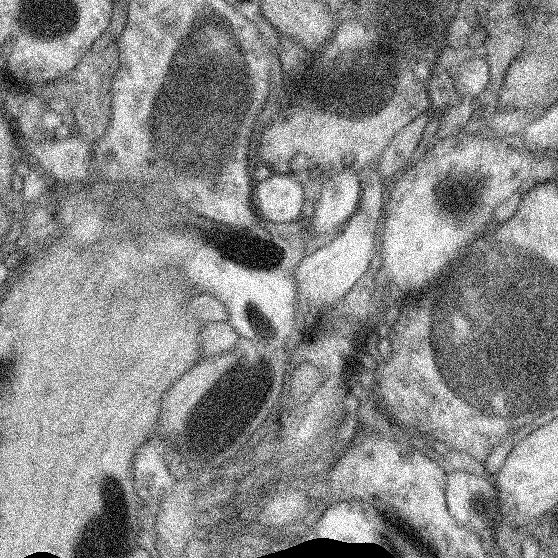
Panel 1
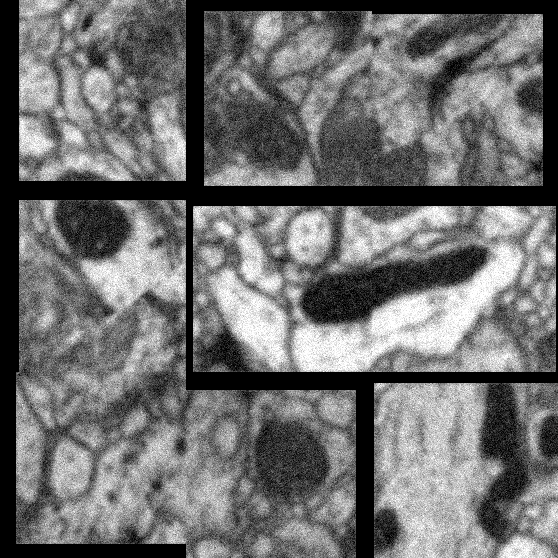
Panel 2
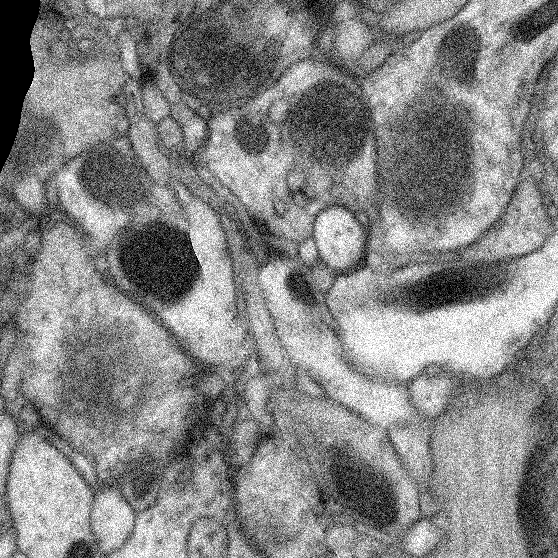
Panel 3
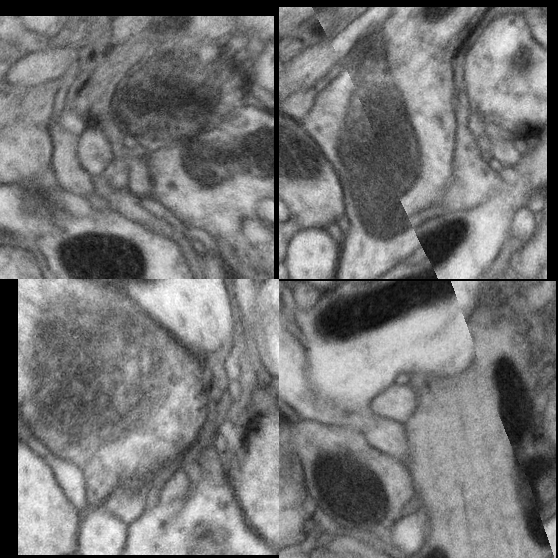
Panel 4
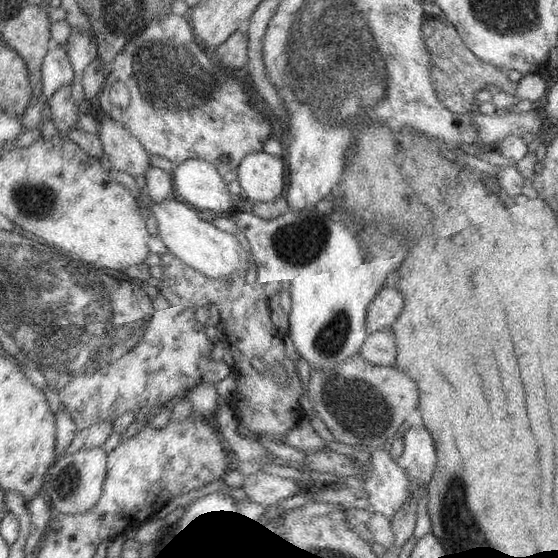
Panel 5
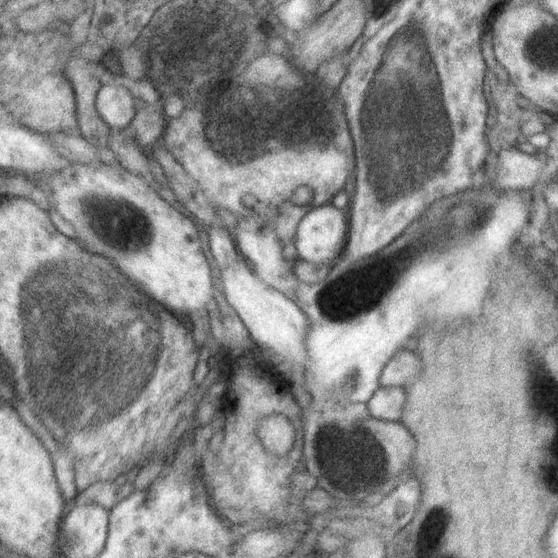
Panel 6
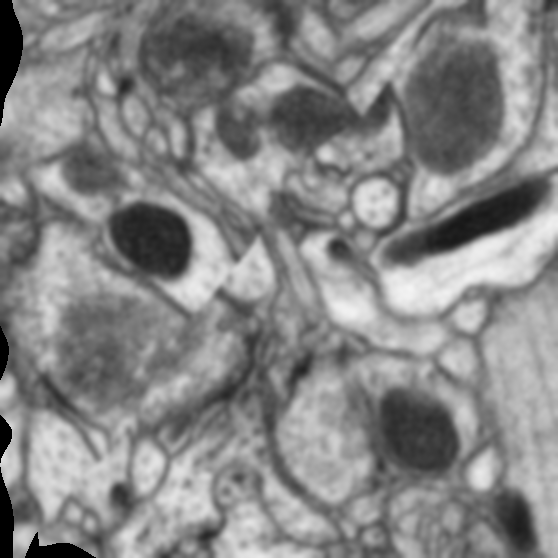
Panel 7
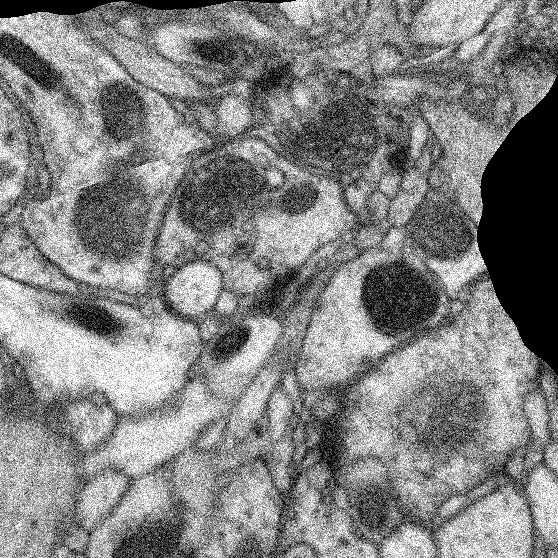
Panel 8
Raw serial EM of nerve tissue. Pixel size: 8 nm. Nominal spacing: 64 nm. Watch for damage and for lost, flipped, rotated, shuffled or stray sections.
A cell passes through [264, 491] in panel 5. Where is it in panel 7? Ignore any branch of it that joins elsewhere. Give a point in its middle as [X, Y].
[366, 511]

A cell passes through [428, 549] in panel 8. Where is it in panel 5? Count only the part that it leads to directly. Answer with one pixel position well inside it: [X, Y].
[76, 482]

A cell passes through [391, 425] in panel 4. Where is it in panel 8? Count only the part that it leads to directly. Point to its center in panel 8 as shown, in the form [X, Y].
[94, 501]

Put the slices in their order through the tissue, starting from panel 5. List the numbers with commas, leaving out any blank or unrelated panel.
5, 1, 6, 2, 4, 7, 3, 8

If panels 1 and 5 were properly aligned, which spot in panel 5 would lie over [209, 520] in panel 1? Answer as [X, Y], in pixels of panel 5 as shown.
[356, 489]

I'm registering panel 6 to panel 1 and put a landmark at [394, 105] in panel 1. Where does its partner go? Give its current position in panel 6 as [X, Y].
[202, 147]

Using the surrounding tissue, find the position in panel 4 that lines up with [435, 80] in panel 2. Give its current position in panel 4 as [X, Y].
[454, 39]

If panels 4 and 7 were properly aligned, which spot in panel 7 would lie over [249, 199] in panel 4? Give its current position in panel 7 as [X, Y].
[279, 174]

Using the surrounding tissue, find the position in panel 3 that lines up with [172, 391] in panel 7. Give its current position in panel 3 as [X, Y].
[132, 449]

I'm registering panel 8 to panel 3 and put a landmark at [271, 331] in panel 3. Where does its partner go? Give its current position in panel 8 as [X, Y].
[256, 382]

